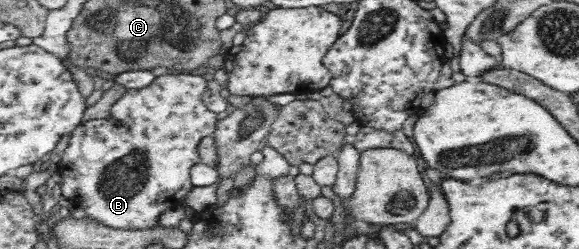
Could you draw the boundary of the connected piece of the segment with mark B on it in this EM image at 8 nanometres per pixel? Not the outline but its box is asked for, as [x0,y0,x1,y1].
[58,72,217,229]

